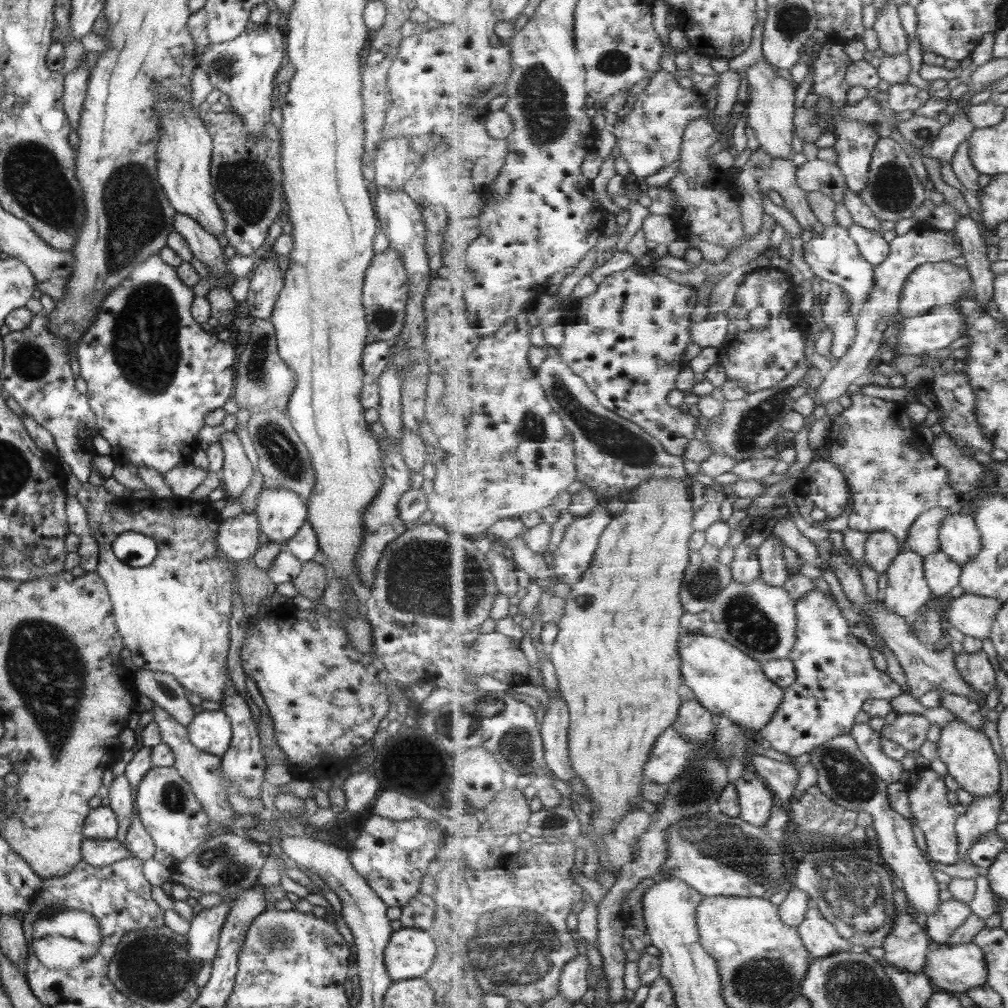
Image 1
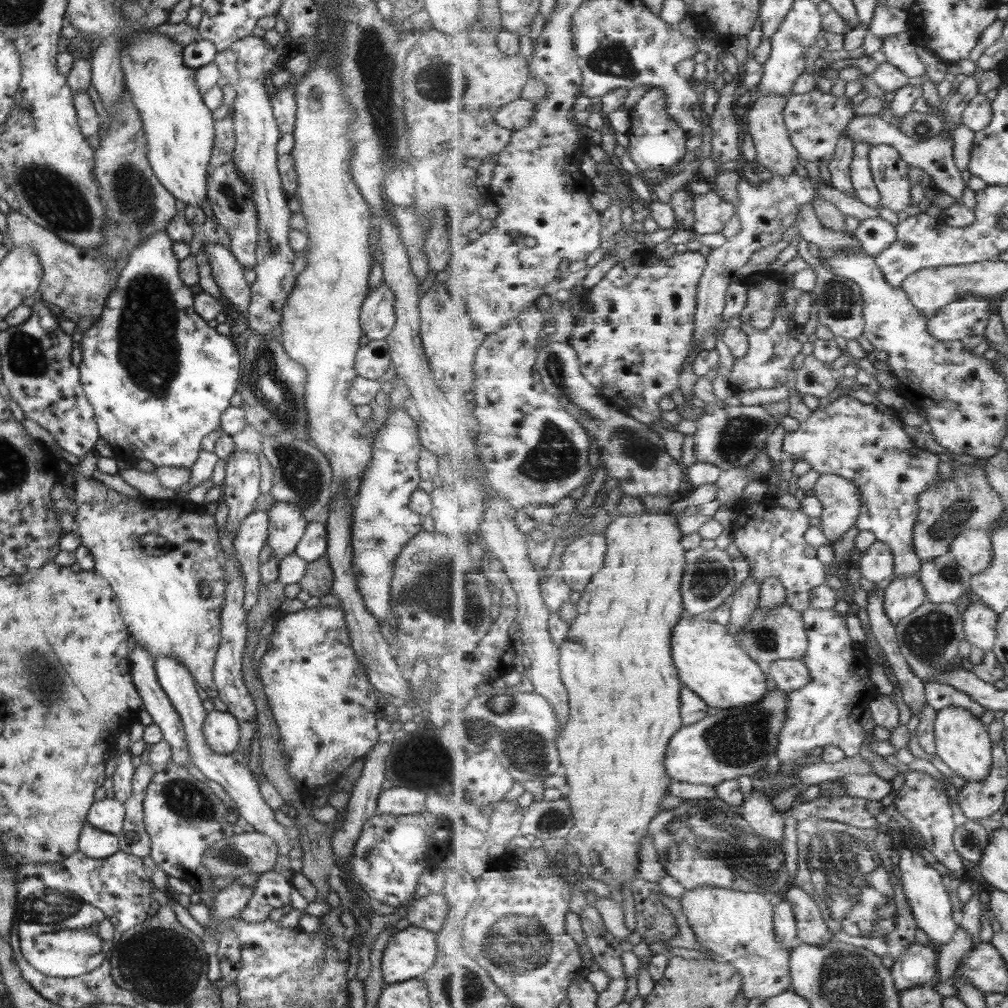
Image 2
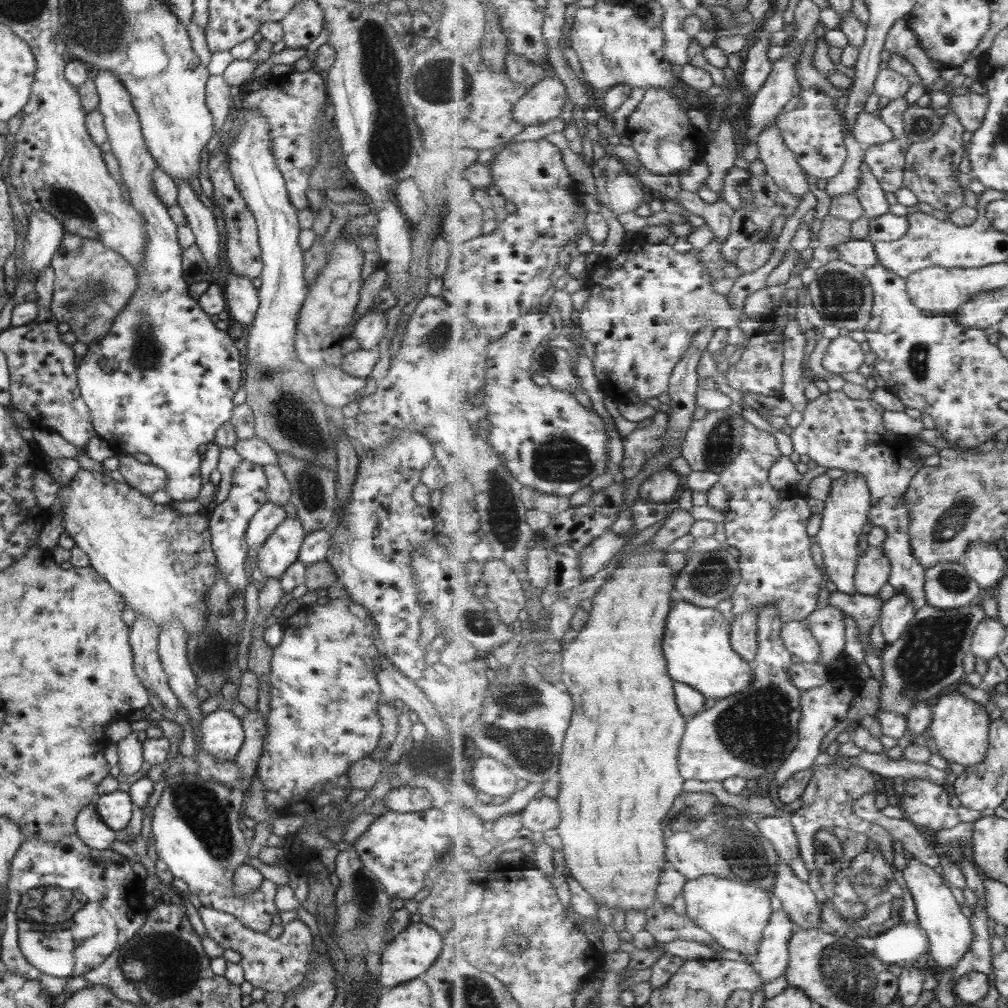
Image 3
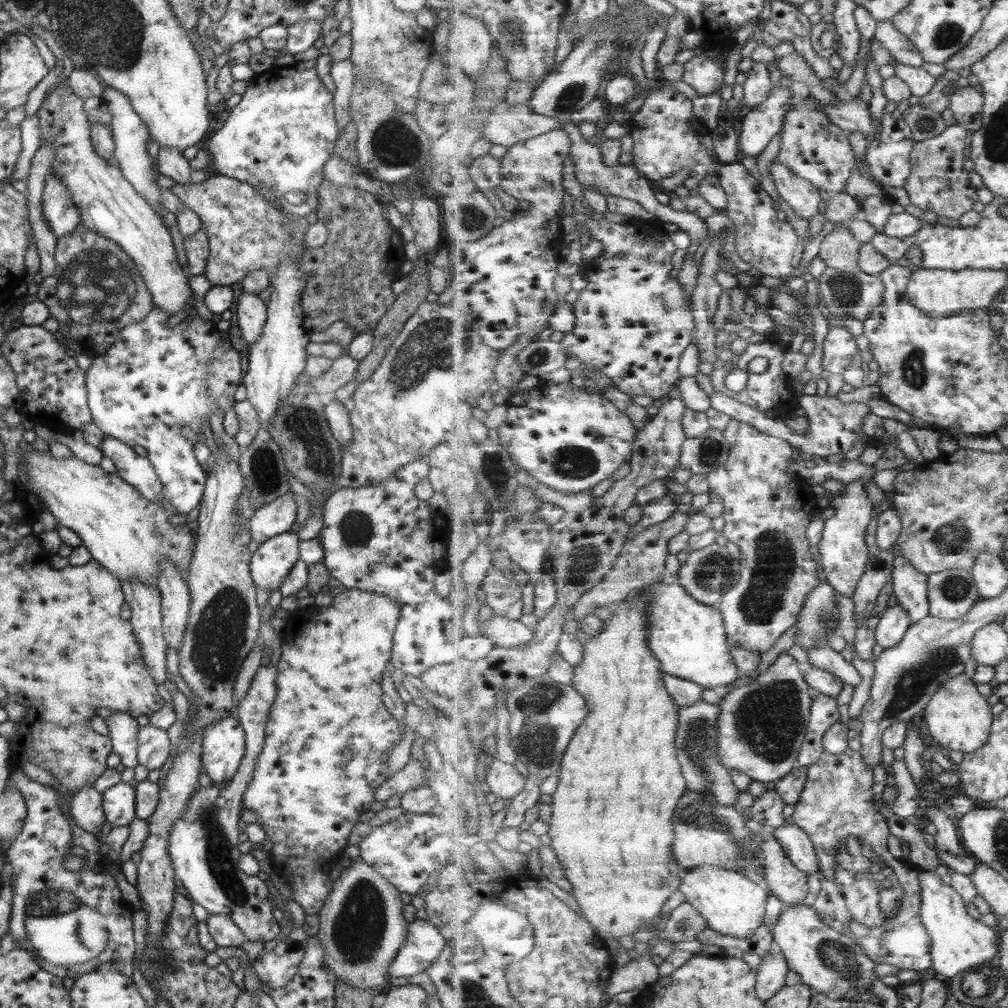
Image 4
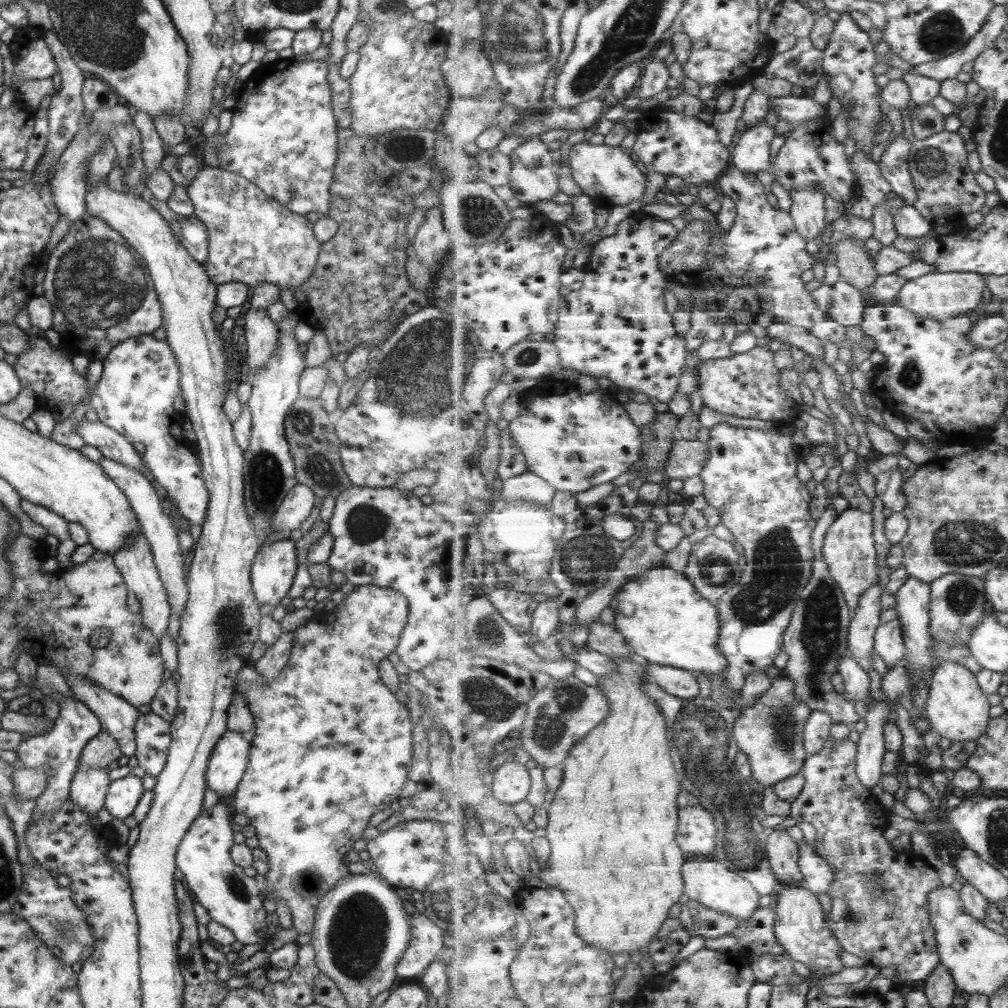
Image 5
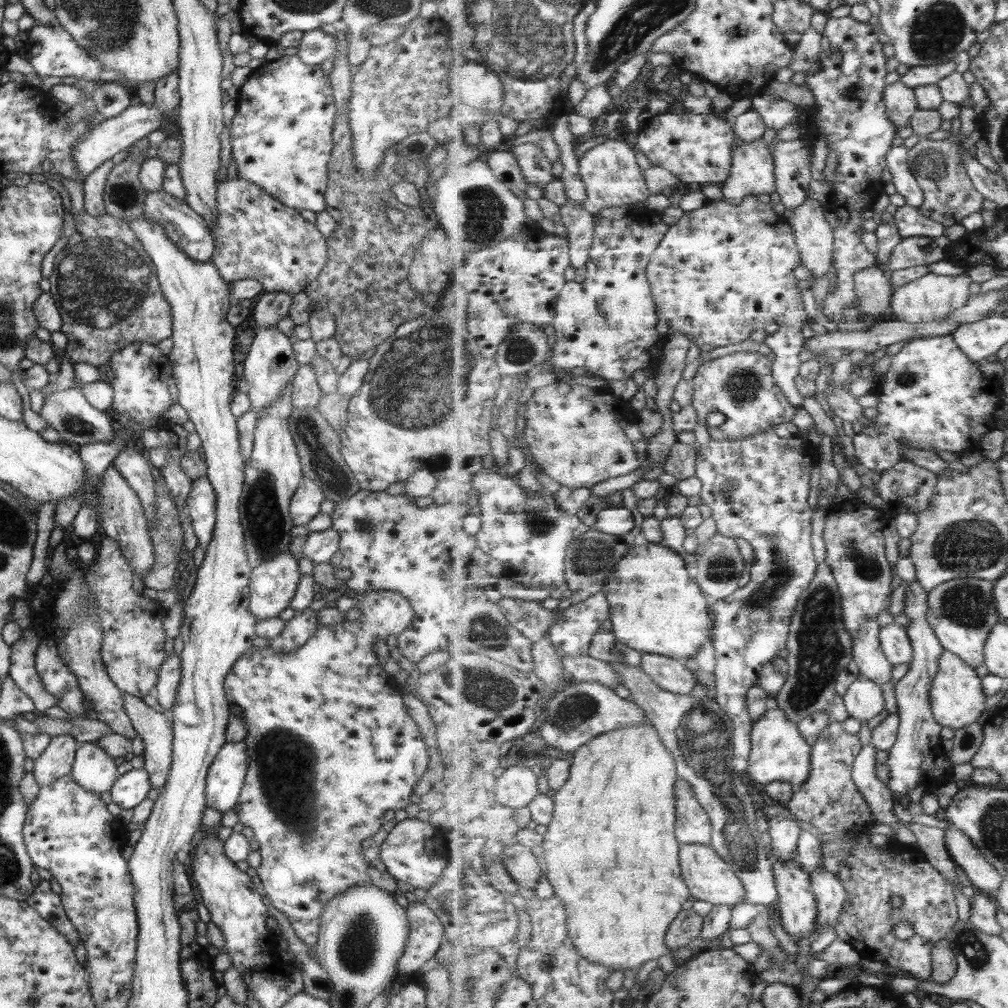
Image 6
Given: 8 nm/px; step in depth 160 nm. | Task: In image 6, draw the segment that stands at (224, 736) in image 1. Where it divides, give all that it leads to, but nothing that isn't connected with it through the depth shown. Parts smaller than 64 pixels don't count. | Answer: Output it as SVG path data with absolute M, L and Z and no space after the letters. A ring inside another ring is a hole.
M225 741L206 772L205 806L221 814L233 809L246 776L246 768L244 742Z

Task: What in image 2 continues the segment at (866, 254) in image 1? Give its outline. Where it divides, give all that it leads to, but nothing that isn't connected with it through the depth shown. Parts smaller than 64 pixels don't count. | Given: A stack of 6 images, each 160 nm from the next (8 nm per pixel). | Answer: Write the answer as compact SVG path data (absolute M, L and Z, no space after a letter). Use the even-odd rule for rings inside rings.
M879 216L861 221L860 227L853 236L861 242L867 255L876 256L889 248L897 240L897 225L883 220Z

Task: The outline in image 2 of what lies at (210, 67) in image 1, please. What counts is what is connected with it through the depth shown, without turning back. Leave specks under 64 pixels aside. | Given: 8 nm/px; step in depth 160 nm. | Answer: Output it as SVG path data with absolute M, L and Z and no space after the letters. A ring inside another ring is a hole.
M247 36L233 42L222 52L216 52L215 65L219 75L225 78L227 86L235 92L233 100L233 132L235 146L233 160L241 180L249 186L251 198L256 206L259 229L255 247L255 264L252 269L255 280L250 284L249 306L246 308L247 324L253 335L275 337L279 334L279 319L283 303L293 288L295 279L291 274L291 262L295 260L289 248L287 231L290 229L287 220L291 213L287 208L287 199L281 193L281 184L276 167L275 144L280 132L272 116L269 93L263 86L267 76L280 62L279 53L271 48L262 38Z

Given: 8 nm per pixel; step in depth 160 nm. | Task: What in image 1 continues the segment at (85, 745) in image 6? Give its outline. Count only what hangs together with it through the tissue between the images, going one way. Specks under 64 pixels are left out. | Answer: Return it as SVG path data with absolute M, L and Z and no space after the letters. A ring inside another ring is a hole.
M83 838L80 846L82 861L93 868L109 866L118 860L131 856L127 849L119 844L116 838L111 840L95 840Z

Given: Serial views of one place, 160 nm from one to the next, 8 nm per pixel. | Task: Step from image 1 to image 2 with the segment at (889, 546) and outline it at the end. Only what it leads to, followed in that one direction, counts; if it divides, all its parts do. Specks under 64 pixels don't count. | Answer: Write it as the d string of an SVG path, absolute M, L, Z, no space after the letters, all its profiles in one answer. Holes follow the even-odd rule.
M875 542L861 557L859 568L862 577L870 583L893 580L896 572L891 548L883 542Z

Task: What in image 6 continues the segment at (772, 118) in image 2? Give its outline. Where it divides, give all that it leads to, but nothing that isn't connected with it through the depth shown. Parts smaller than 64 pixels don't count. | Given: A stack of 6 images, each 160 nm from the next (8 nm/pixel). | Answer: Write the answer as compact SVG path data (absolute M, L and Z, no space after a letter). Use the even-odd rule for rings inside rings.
M815 198L807 200L797 207L789 218L794 228L795 238L802 250L802 266L812 271L810 287L823 274L831 270L834 264L835 237L831 224L825 220L826 207Z

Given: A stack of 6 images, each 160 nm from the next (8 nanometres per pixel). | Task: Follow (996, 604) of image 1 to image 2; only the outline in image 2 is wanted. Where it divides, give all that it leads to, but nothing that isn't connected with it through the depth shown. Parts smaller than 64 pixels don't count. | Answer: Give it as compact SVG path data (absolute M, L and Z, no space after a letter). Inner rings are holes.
M977 601L968 605L963 613L966 640L985 653L991 652L998 639L998 612Z

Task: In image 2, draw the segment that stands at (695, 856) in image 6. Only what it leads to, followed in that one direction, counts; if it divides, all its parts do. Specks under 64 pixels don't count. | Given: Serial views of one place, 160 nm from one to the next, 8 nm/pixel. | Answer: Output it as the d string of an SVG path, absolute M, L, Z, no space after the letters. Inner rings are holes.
M702 886L695 890L687 890L684 897L680 900L682 910L686 916L686 920L690 928L694 931L696 940L708 950L716 952L718 956L722 956L726 962L734 964L734 967L742 976L742 990L747 998L759 998L765 1002L767 998L773 998L786 992L792 986L792 976L790 973L789 953L791 950L785 950L785 946L778 941L778 936L775 932L774 925L774 906L769 902L769 897L759 892L741 892L740 890L733 890L732 888L719 888L718 886Z

